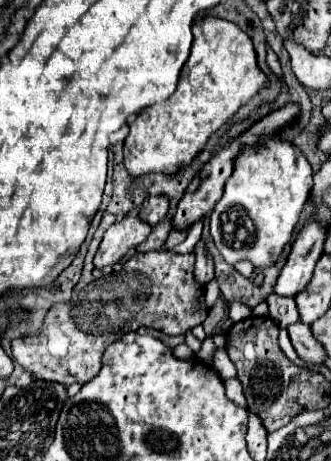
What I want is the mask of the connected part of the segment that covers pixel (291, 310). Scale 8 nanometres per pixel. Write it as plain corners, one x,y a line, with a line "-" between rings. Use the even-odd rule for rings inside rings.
275,292
267,296
267,304
269,304
269,316
281,326
287,328
291,322
299,322
299,312
297,312
297,304
291,296
277,296

